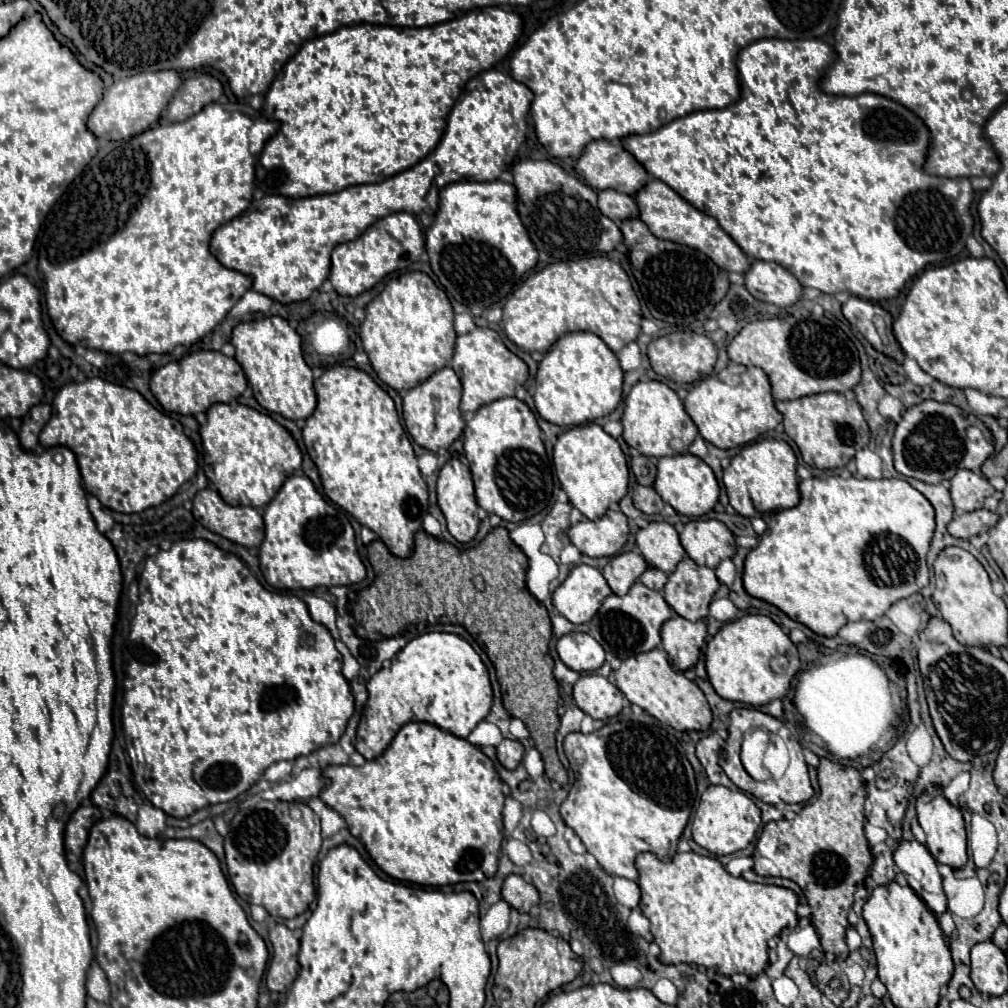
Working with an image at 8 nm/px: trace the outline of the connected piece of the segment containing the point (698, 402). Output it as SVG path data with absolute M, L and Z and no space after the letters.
M730 362L722 372L712 374L696 384L688 392L684 406L704 440L724 450L744 446L782 422L782 414L776 410L774 398L770 394L770 380L766 372L756 366L746 368L734 362Z

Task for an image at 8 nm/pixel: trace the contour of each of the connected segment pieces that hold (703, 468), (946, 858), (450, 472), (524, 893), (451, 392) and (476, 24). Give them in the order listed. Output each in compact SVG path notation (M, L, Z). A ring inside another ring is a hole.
M678 454L678 456L660 458L654 488L662 496L662 500L668 502L678 514L684 514L690 518L698 518L698 516L708 514L720 496L720 486L718 486L718 480L712 472L712 468L704 460L700 460L698 456L692 456L692 454Z
M936 788L934 792L924 792L916 800L916 812L918 812L918 824L926 834L926 848L930 850L934 860L938 864L948 864L954 870L962 868L968 858L966 858L966 830L960 810L942 796L940 788Z
M452 458L444 464L438 476L438 504L444 512L450 534L458 542L470 542L480 526L476 516L476 496L472 474L466 464Z
M510 874L510 876L504 880L504 886L502 886L502 898L504 898L512 908L516 908L518 912L530 912L530 908L532 908L534 904L538 904L540 894L538 894L538 890L536 890L534 884L526 882L522 876Z
M442 368L434 372L420 386L408 390L408 394L404 396L404 406L402 406L408 434L426 450L438 452L440 448L450 448L450 444L464 430L460 398L462 398L462 384L452 368Z
M498 6L490 8L478 8L472 12L466 12L460 18L426 26L426 28L394 28L394 26L374 26L374 24L354 24L354 26L344 26L338 28L332 34L316 36L308 42L302 44L298 54L288 60L288 64L280 70L276 80L272 82L270 90L266 92L266 100L262 106L262 112L276 120L280 124L278 134L266 144L258 166L256 166L256 188L262 190L264 194L278 194L286 198L304 198L304 196L316 196L316 194L334 194L340 192L348 186L354 184L368 184L368 182L382 182L384 178L390 178L414 164L418 164L436 144L440 142L440 136L444 134L446 122L448 122L448 112L452 112L452 106L456 104L460 92L464 90L464 84L472 78L478 76L484 70L494 68L500 60L508 56L516 40L522 36L522 18L516 12L502 10Z

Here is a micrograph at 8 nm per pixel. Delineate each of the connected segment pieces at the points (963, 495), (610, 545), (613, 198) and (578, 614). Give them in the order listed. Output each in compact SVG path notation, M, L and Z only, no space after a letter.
M960 470L950 480L950 486L952 486L950 494L954 500L954 508L962 512L984 508L984 500L994 494L994 488L988 482L988 478L972 470Z
M608 510L598 522L582 520L572 526L568 536L582 554L600 558L618 554L628 540L628 532L628 518L620 510Z
M616 190L598 192L598 208L604 216L608 216L614 222L636 218L640 214L636 198L628 194L620 194Z
M580 564L556 588L552 602L572 624L586 624L600 610L600 604L612 594L602 572Z

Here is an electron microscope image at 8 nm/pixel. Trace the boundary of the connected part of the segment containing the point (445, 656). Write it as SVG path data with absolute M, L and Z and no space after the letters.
M428 632L410 640L388 668L368 680L368 706L356 732L356 750L366 758L378 758L406 722L430 722L454 736L466 738L484 720L492 706L490 676L476 650L460 636Z

